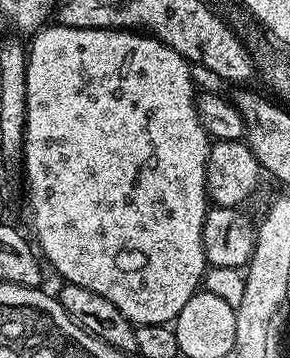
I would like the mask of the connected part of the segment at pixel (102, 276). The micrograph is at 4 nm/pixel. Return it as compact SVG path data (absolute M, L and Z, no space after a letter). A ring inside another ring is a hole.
M47 25L33 32L31 39L34 40L29 40L26 56L26 128L20 164L26 170L26 207L30 210L33 242L41 258L49 266L50 263L54 266L59 280L72 285L84 285L84 289L92 289L92 293L108 297L108 301L112 301L112 305L116 305L116 309L120 309L120 313L124 313L124 317L128 317L135 325L169 324L178 318L184 305L188 305L188 301L199 294L208 270L204 253L204 219L208 210L206 166L212 140L198 116L191 64L155 35L138 29L76 29Z

